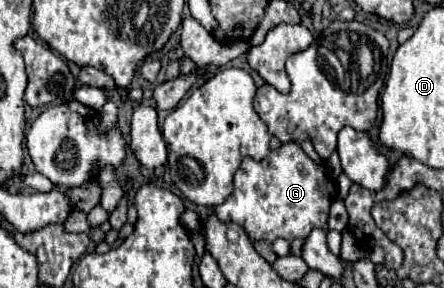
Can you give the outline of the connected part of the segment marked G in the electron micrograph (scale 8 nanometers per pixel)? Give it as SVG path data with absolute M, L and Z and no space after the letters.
M284 143L270 151L268 157L256 161L244 157L234 173L232 195L216 207L216 217L222 223L240 225L252 241L266 239L298 239L306 237L314 227L328 231L328 211L338 197L334 177L330 177L326 165L316 165L298 143Z

